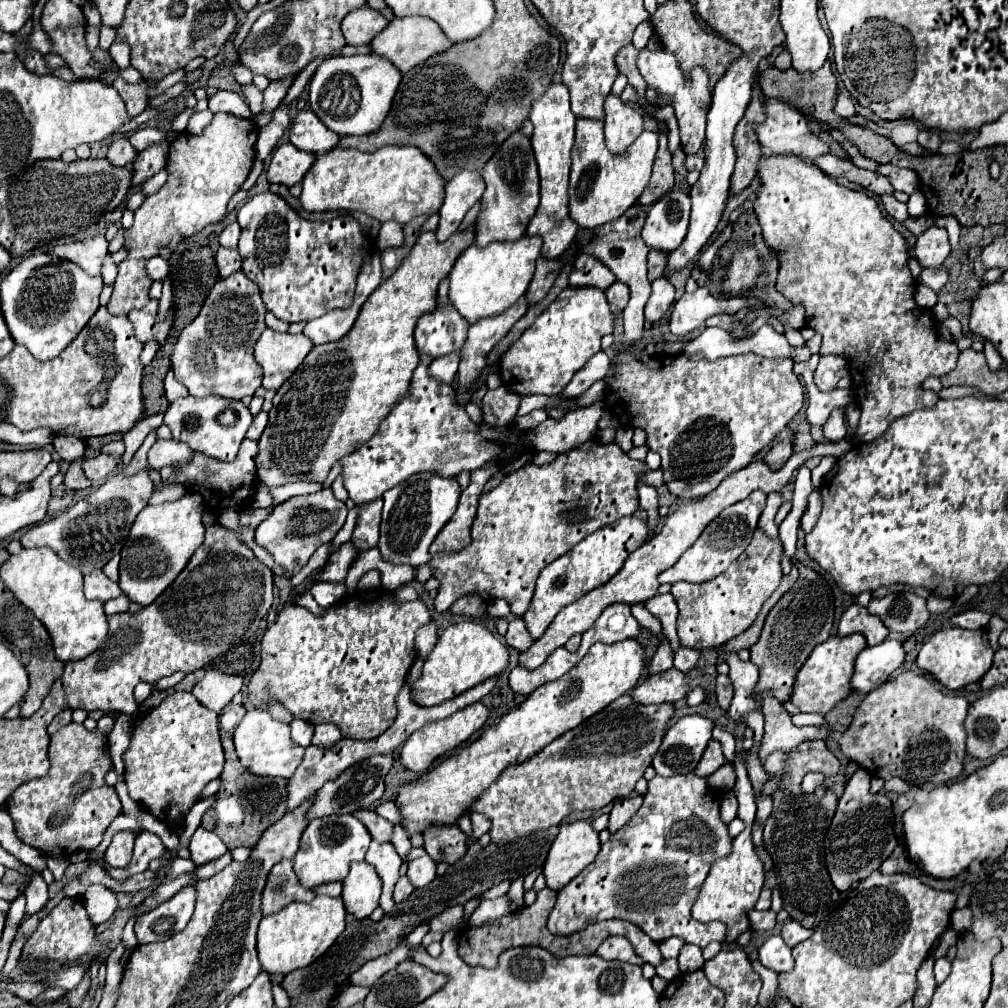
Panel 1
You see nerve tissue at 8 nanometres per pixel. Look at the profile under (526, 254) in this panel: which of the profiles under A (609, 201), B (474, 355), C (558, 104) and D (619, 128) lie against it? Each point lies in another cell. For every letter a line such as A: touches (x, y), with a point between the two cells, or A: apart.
A: apart
B: touches (497, 314)
C: touches (541, 241)
D: apart

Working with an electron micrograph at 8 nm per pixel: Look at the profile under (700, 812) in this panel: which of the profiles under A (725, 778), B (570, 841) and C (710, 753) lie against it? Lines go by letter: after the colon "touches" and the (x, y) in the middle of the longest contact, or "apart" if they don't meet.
A: touches (712, 787)
B: touches (583, 869)
C: touches (698, 775)

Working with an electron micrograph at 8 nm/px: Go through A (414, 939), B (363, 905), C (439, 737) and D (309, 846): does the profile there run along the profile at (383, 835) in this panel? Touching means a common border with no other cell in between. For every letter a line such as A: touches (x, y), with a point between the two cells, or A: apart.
A: apart
B: apart
C: apart
D: touches (363, 825)

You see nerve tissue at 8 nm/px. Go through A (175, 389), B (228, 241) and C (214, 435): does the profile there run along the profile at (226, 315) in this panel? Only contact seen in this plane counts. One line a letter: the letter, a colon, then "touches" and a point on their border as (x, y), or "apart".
A: touches (180, 382)
B: apart
C: touches (215, 395)

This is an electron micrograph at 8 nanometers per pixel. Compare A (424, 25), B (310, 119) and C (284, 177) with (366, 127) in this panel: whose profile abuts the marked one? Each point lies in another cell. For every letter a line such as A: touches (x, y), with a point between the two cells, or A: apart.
A: touches (390, 60)
B: touches (324, 123)
C: apart

